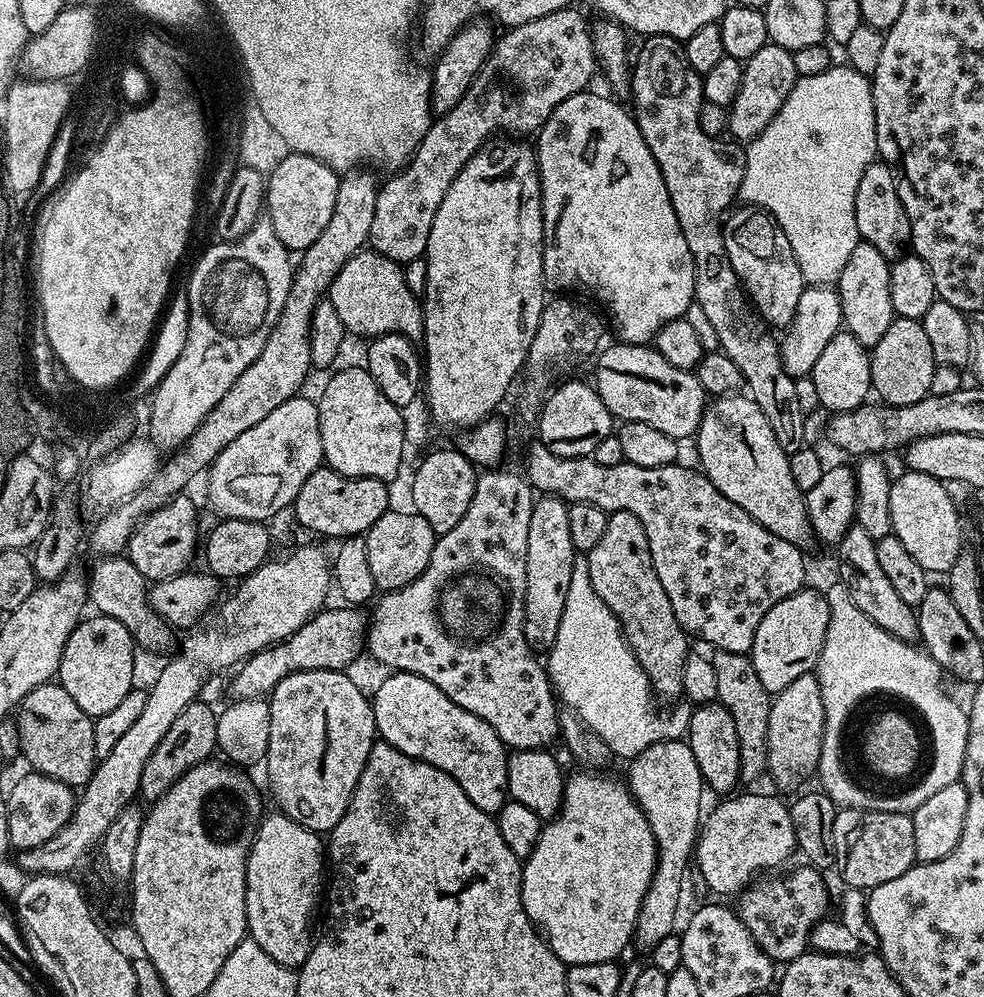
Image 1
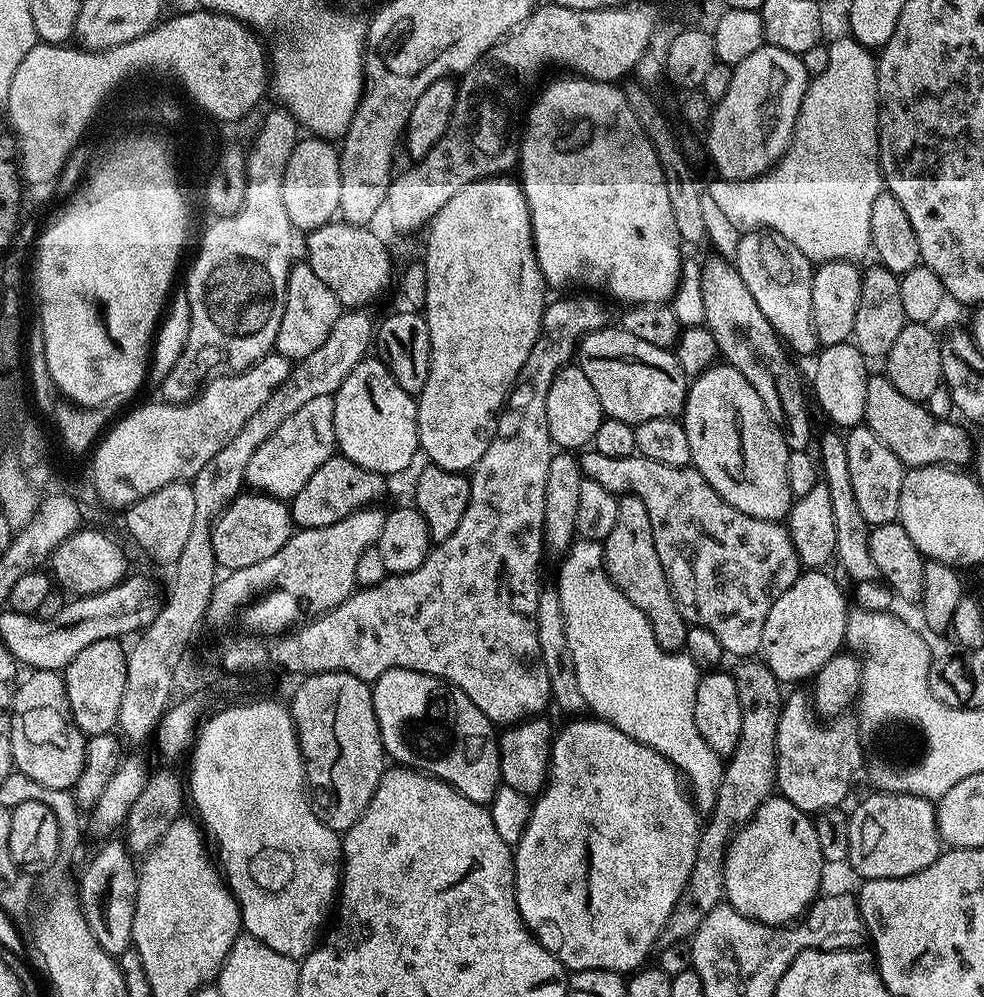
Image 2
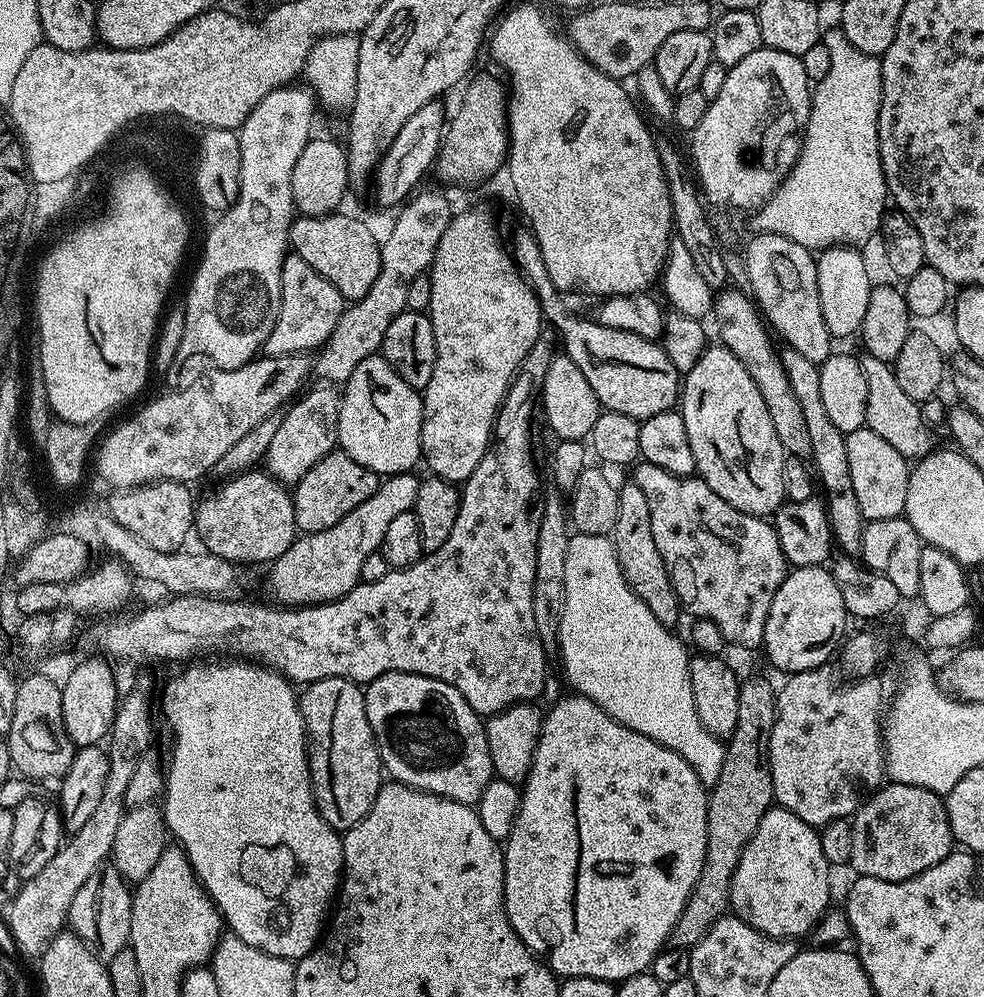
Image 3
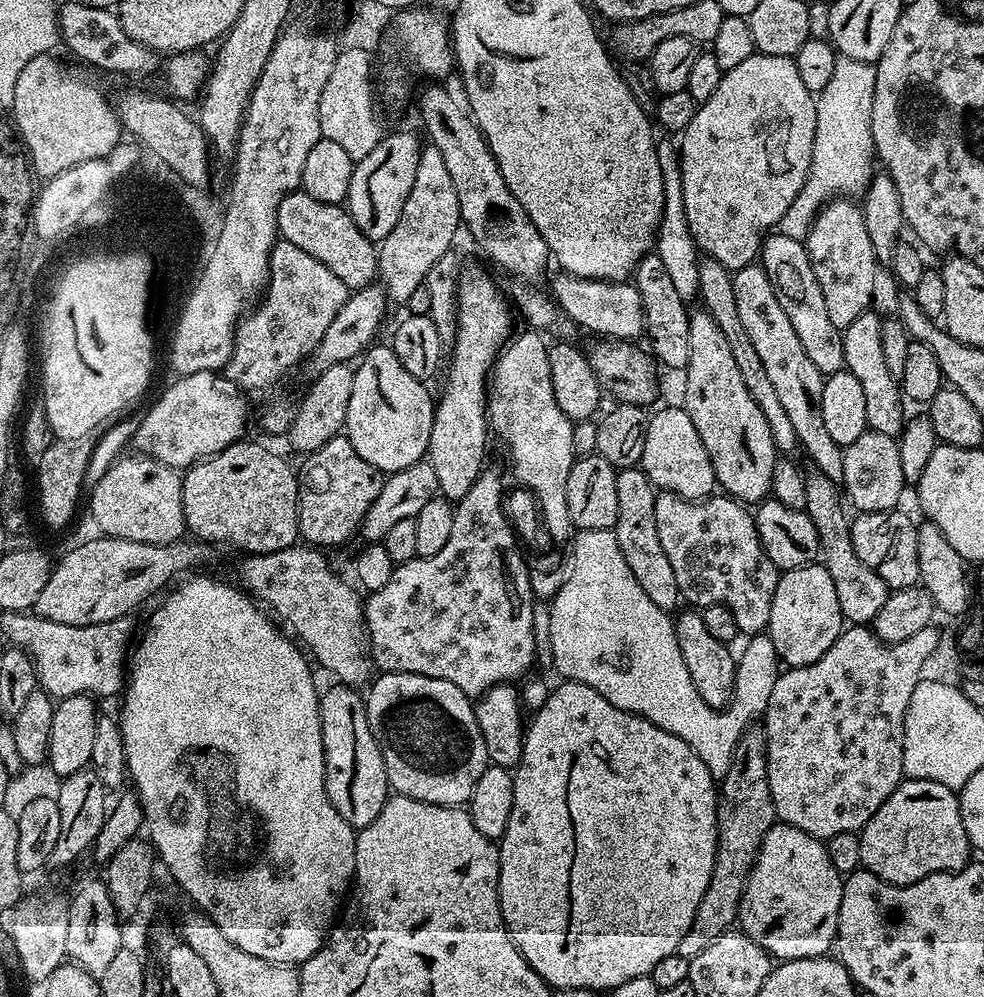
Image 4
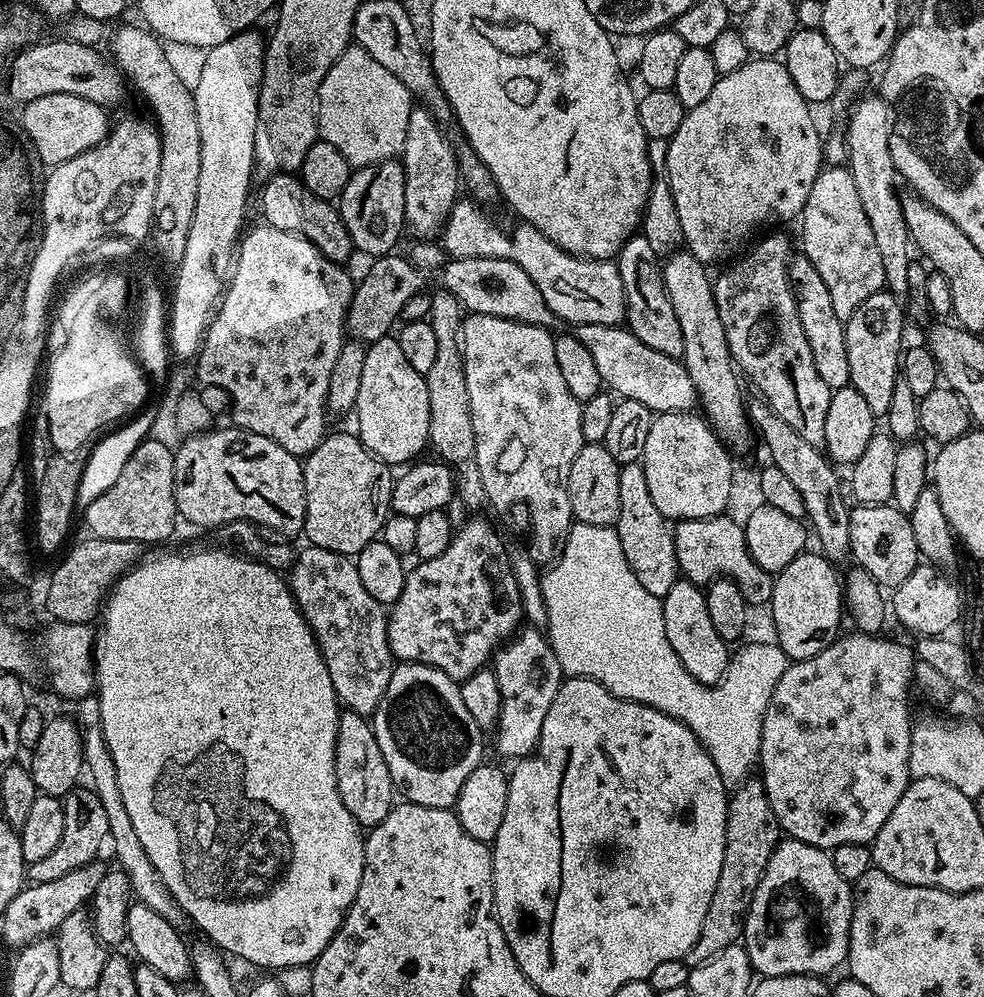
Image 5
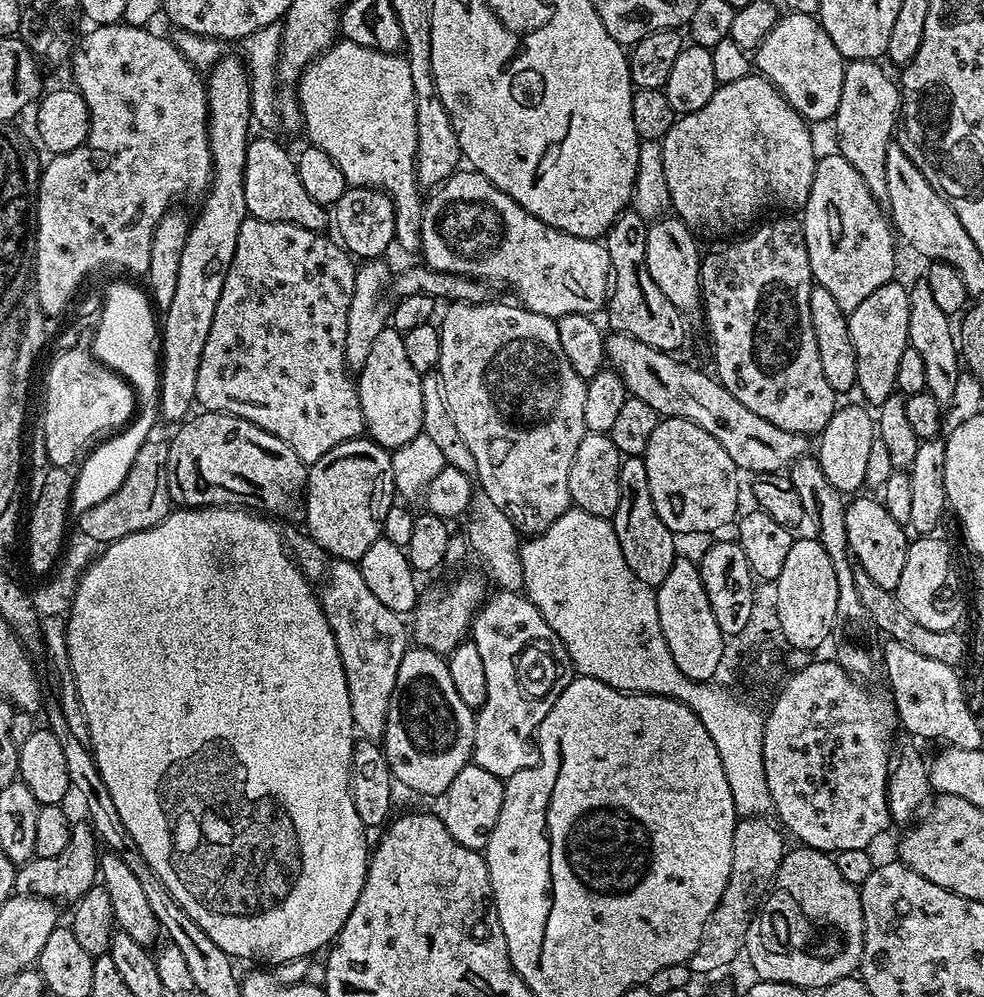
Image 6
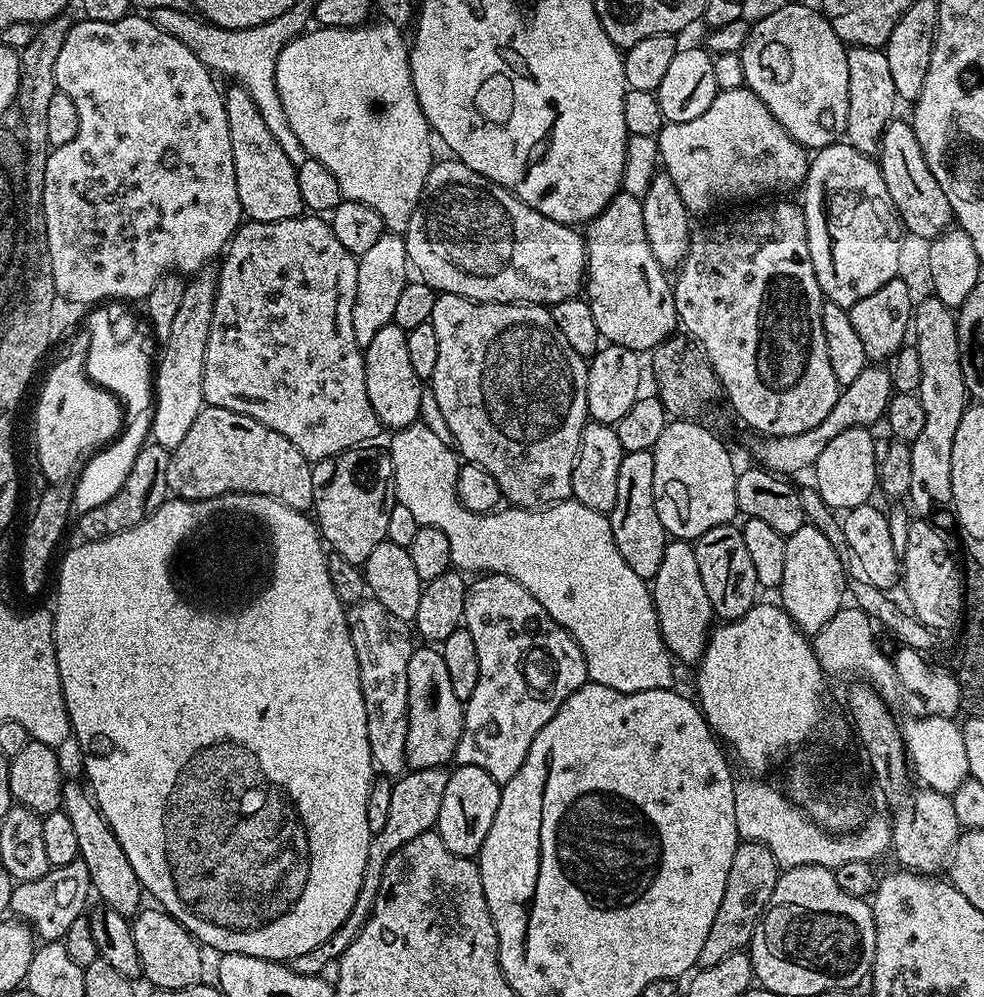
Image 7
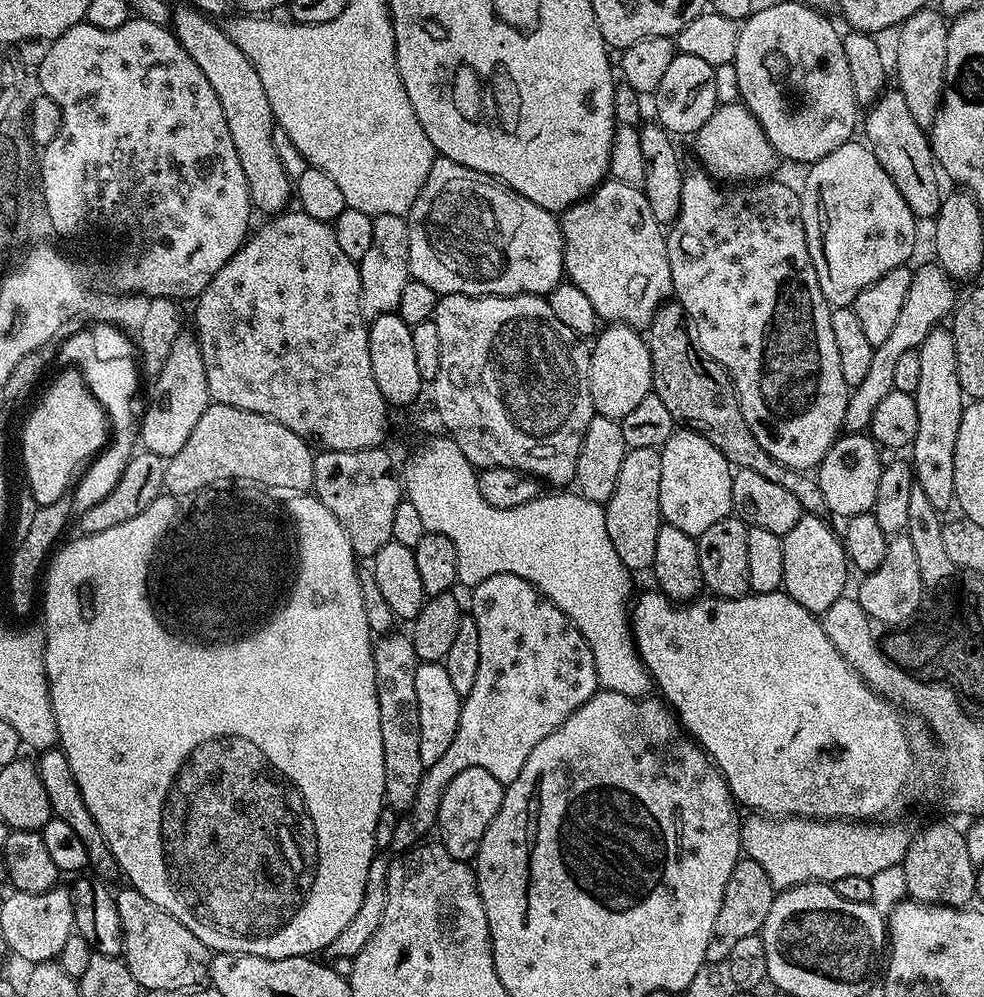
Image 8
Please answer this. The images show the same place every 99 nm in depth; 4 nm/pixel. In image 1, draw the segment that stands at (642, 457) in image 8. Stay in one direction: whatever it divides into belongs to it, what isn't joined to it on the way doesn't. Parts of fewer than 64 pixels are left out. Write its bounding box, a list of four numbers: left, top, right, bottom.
[586,512,690,700]

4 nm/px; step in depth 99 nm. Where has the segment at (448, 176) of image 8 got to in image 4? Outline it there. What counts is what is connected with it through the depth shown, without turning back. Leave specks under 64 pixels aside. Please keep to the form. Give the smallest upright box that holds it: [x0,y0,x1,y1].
[550,274,645,342]

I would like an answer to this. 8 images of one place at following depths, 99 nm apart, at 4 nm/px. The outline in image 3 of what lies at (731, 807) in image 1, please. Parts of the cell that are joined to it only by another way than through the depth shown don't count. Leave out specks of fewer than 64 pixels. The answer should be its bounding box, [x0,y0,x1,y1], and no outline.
[728,806,832,940]

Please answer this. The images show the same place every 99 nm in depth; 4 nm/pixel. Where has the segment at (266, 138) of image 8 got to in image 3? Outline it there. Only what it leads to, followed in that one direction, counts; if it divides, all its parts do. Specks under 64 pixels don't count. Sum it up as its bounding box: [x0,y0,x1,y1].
[288,214,381,301]

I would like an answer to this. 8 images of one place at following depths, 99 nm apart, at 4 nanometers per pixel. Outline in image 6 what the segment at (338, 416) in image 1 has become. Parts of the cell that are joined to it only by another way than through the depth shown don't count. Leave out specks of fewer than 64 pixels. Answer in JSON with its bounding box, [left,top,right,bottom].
[358,326,422,450]

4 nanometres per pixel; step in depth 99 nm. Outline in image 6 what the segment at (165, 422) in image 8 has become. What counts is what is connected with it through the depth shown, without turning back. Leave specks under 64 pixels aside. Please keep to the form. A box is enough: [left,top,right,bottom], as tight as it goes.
[160,54,253,422]

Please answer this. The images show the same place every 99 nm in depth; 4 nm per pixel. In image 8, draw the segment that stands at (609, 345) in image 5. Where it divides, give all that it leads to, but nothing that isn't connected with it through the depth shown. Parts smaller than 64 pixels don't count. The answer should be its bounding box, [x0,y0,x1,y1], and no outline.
[843,262,958,433]

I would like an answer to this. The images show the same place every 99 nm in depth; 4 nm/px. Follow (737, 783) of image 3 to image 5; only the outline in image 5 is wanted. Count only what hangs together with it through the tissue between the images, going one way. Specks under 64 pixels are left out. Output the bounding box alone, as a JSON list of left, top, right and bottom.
[684,778,782,970]

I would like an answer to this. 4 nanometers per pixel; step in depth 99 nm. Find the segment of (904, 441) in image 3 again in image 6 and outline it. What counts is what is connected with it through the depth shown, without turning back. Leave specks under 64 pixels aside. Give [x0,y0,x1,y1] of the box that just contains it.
[847,278,910,406]

